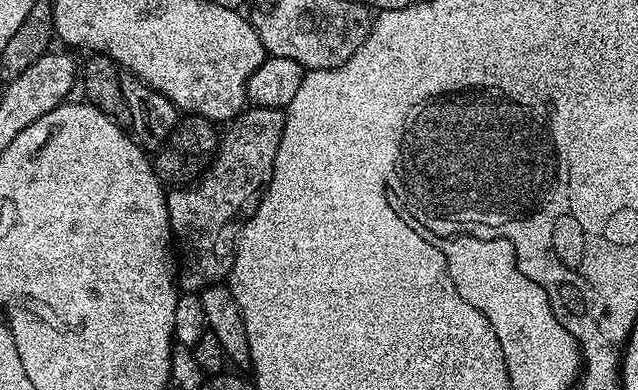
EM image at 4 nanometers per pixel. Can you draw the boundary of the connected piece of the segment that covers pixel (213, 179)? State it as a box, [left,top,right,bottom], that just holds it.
[167,106,285,293]

